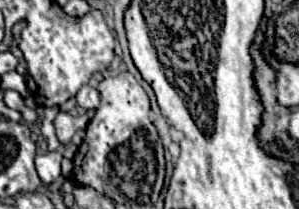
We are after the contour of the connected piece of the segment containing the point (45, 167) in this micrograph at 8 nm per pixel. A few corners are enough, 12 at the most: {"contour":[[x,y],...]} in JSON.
{"contour":[[63,145],[36,155],[41,183],[49,187],[61,177]]}

